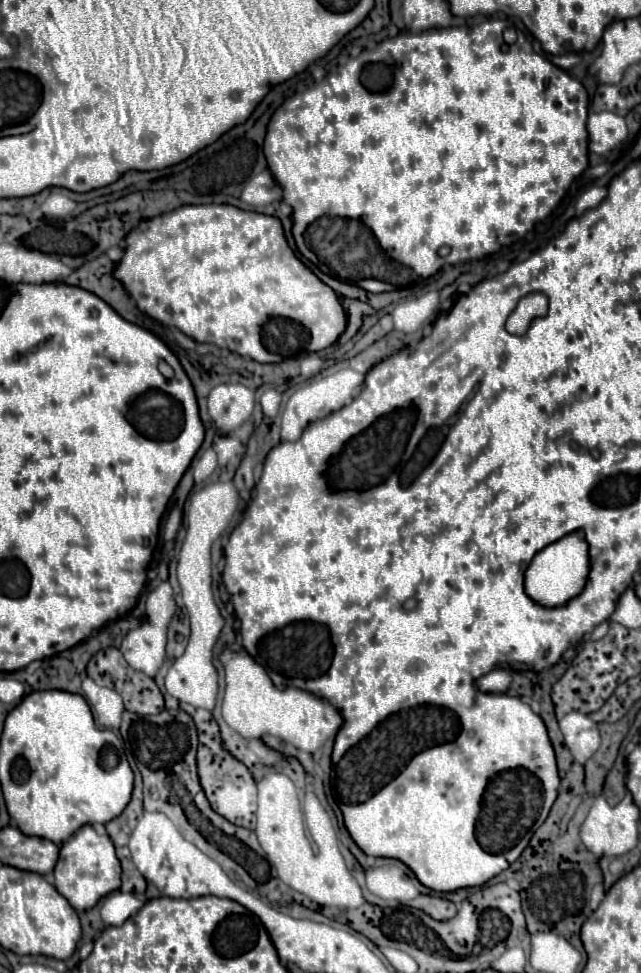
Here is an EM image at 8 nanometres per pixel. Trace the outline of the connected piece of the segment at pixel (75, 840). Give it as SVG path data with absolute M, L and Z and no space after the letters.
M91 825L81 827L69 841L61 845L61 855L53 875L55 875L55 889L77 911L87 911L95 907L101 897L121 887L121 865L115 855L115 847L109 835L99 835Z

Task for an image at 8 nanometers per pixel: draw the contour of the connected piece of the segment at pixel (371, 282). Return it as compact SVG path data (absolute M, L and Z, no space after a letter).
M362 279L361 281L357 282L358 286L370 293L382 293L392 291L395 288L386 282L382 282L376 279Z

